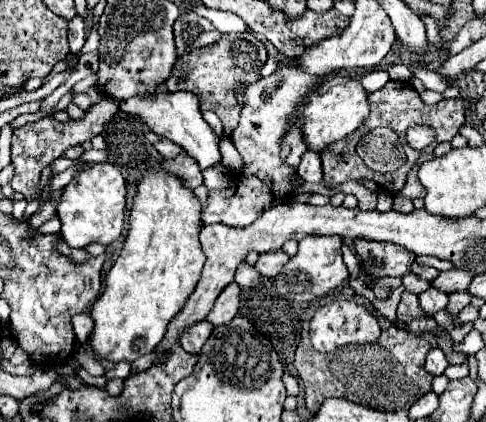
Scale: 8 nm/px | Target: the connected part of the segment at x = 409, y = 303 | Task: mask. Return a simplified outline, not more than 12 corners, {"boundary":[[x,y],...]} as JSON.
{"boundary":[[404,290],[398,318],[410,322],[426,316],[418,296]]}

